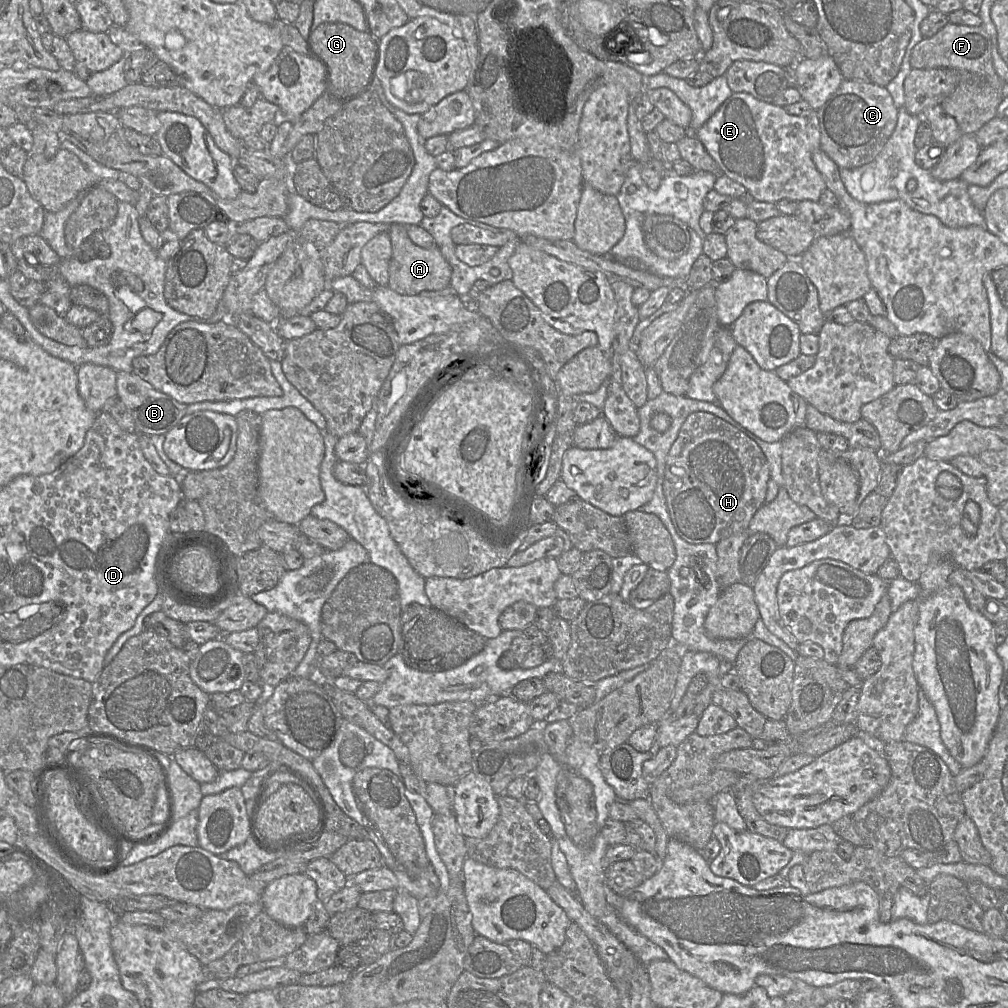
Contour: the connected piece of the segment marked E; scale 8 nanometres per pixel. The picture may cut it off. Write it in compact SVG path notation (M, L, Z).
M733 93L710 119L701 126L695 137L717 163L720 174L745 187L749 200L777 203L783 199L796 202L818 202L827 186L817 170L812 154L820 149L820 126L816 111L791 115L783 107L754 98L749 93Z

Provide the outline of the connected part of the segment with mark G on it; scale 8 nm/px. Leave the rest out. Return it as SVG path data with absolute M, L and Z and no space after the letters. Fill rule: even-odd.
M322 23L311 31L309 41L313 54L328 68L326 92L346 102L364 90L374 75L378 60L378 40L369 31L359 31L344 23Z

